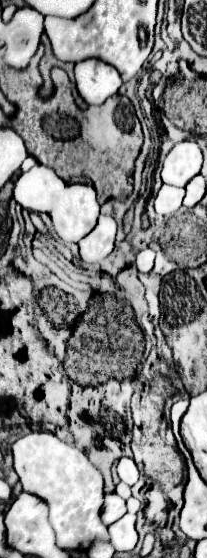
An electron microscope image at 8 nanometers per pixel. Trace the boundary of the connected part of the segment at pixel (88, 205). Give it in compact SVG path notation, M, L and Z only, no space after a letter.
M76 183L68 185L64 197L52 209L50 217L54 223L54 233L64 243L78 243L88 235L100 215L100 203L92 185Z

